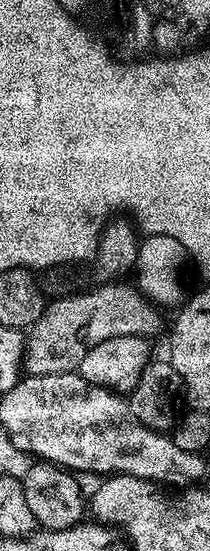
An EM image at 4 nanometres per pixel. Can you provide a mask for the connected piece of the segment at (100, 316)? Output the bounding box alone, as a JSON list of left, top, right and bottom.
[22,284,160,376]

